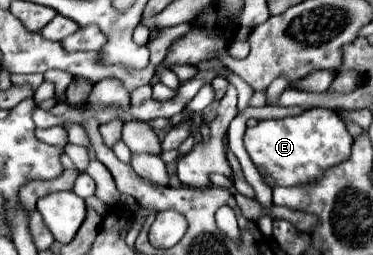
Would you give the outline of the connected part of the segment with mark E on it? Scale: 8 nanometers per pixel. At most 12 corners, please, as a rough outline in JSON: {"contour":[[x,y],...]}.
{"contour":[[336,112],[260,120],[244,148],[270,186],[316,180],[352,136]]}

